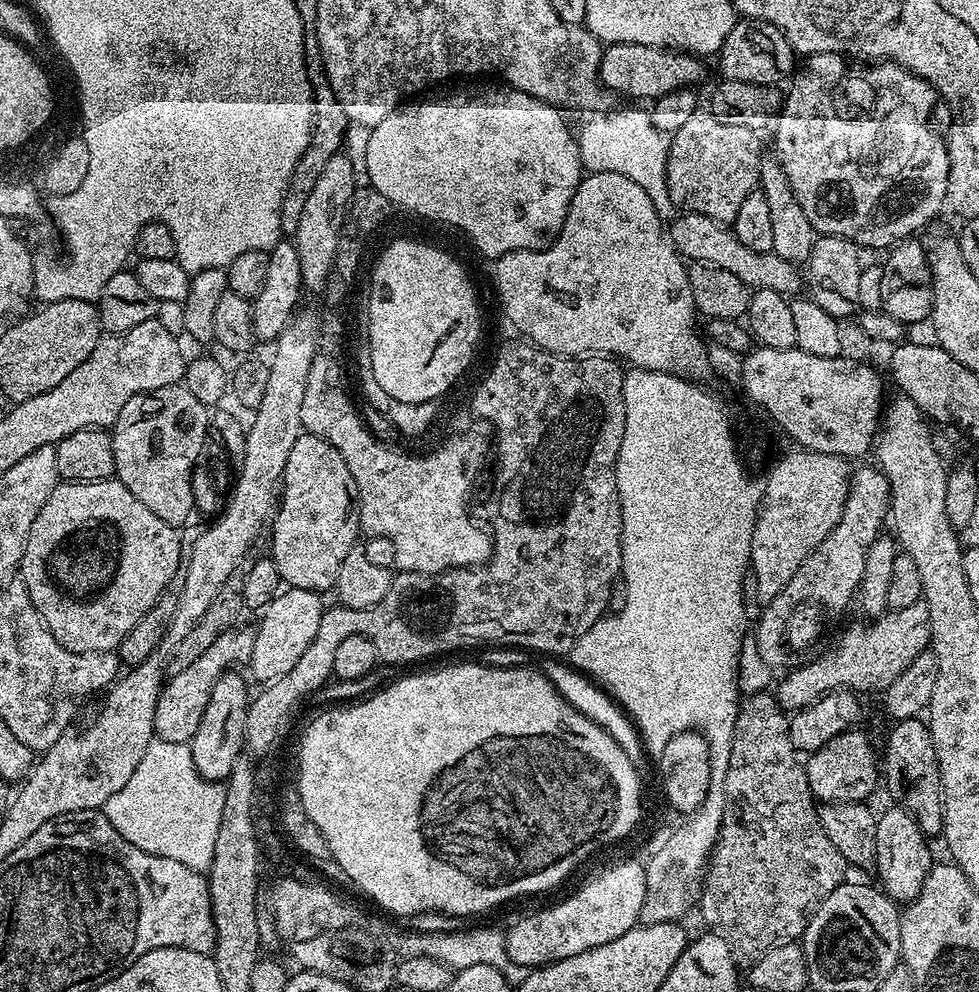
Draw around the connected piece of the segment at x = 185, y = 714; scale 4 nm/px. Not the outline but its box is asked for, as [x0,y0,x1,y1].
[154,626,255,744]

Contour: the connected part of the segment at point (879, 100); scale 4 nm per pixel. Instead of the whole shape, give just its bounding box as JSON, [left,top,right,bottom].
[774,52,950,250]

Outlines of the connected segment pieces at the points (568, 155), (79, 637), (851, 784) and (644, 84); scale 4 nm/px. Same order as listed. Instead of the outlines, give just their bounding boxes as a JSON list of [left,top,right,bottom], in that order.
[[362,86,582,258],[18,479,182,652],[807,727,878,804],[600,44,704,102]]

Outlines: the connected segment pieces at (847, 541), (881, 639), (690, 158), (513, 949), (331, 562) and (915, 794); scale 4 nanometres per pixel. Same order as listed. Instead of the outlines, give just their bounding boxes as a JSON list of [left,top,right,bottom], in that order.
[[754,467,890,670],[774,602,932,713],[666,110,760,225],[504,860,646,969],[270,434,362,594],[882,719,944,838]]

